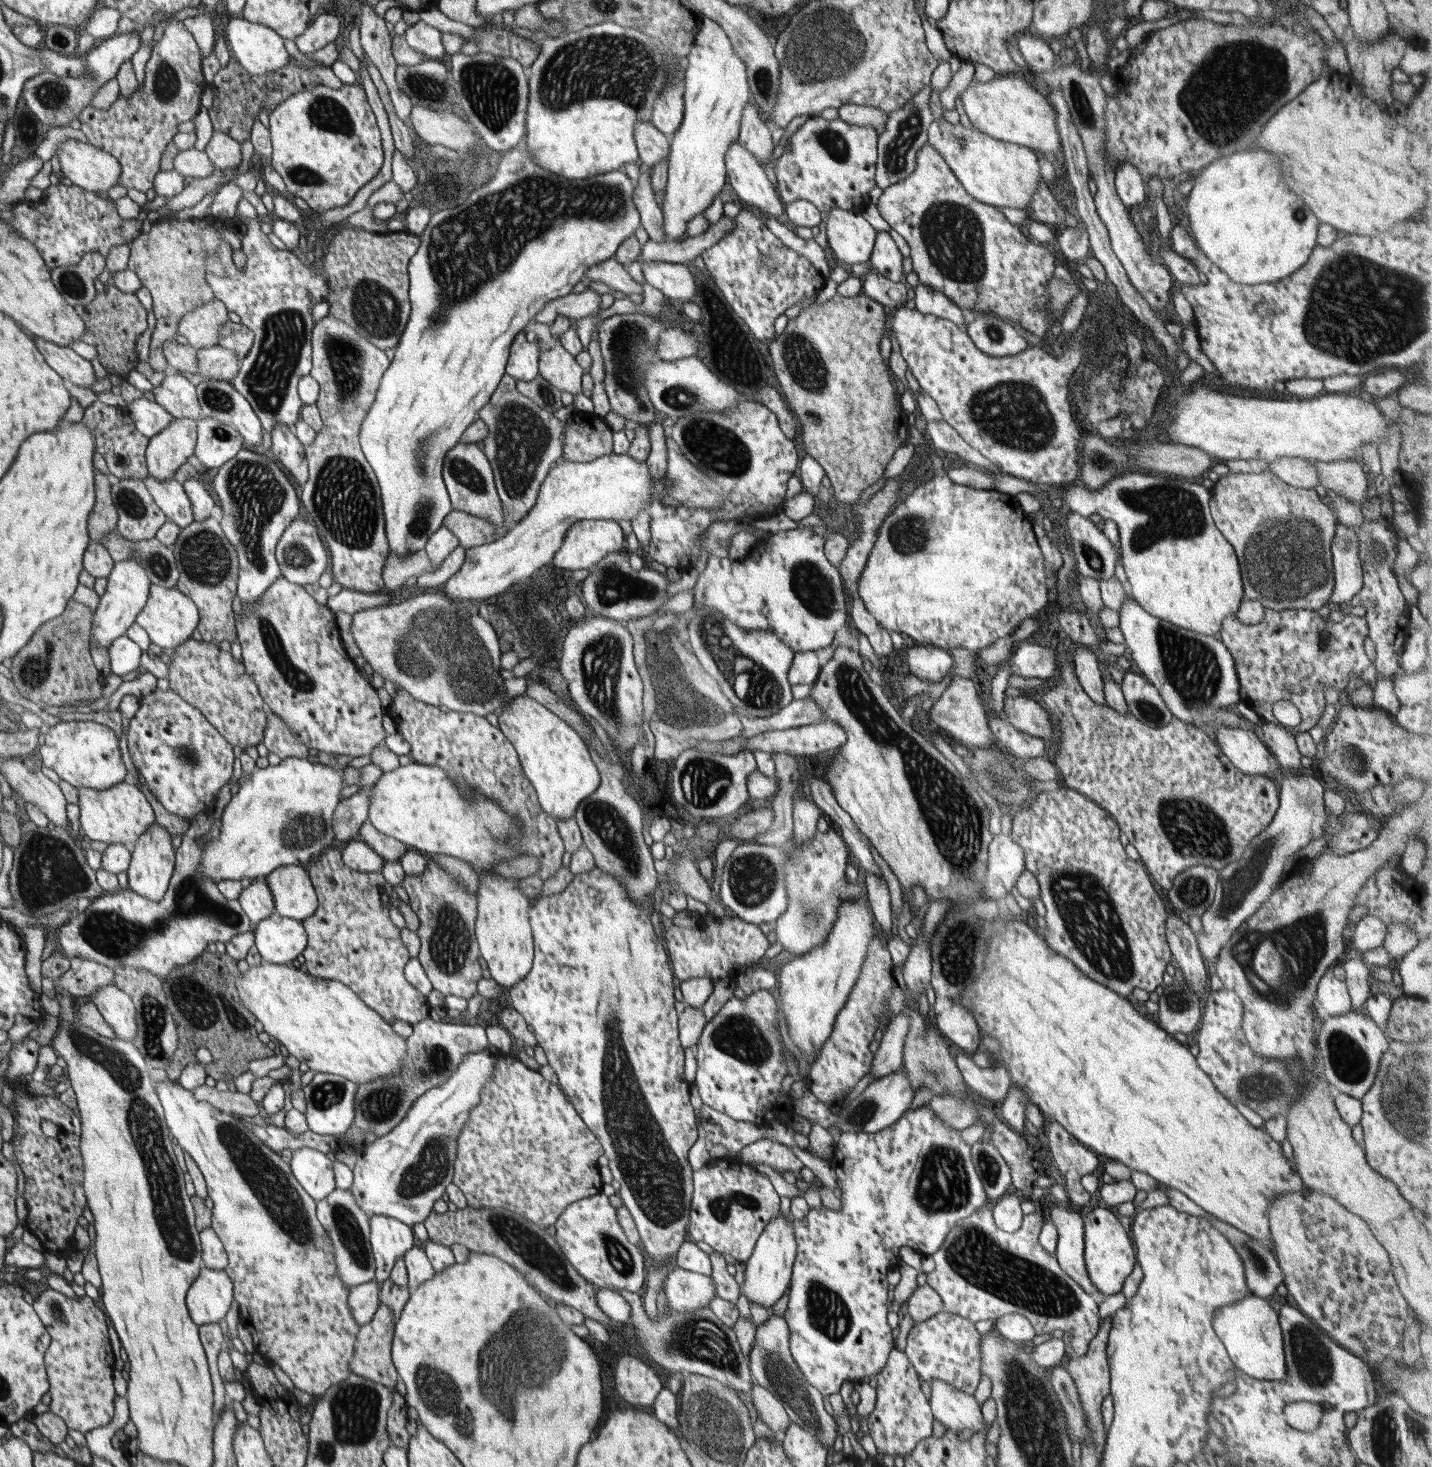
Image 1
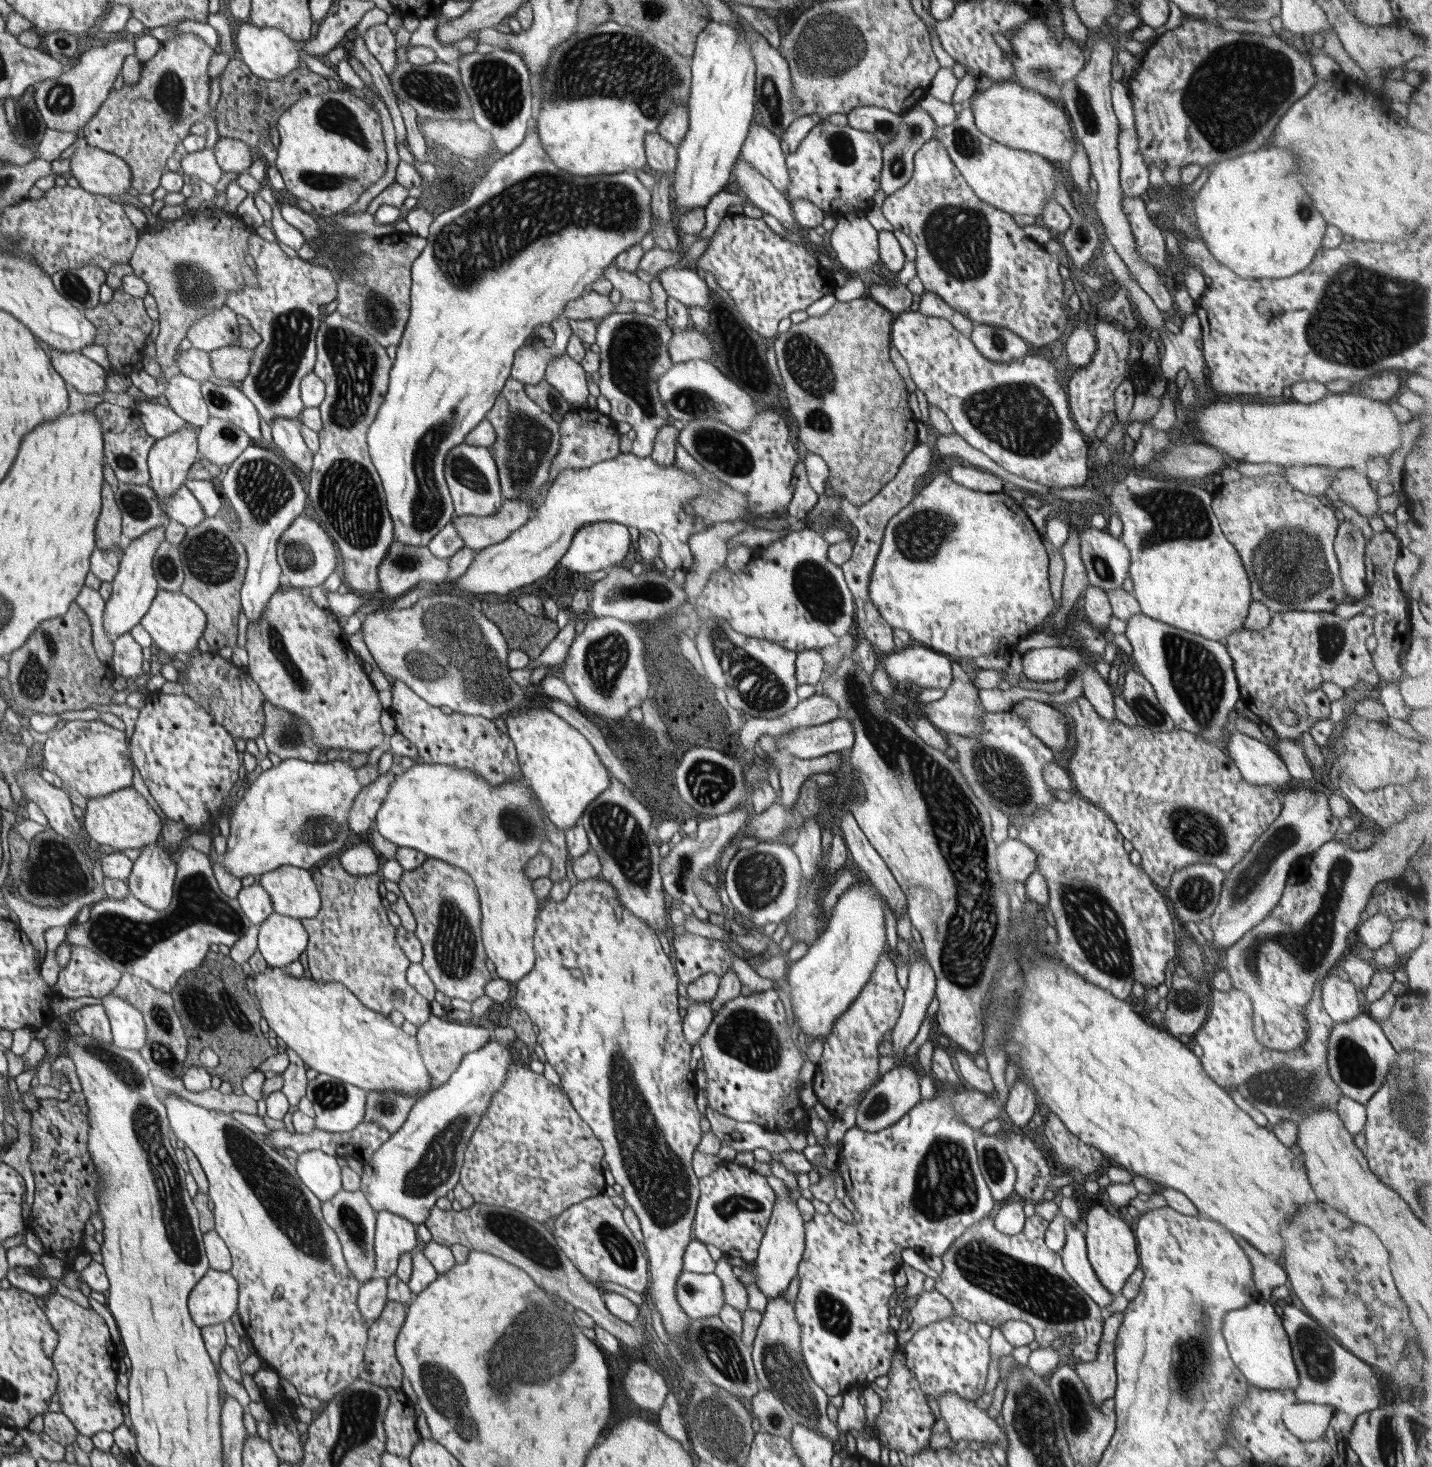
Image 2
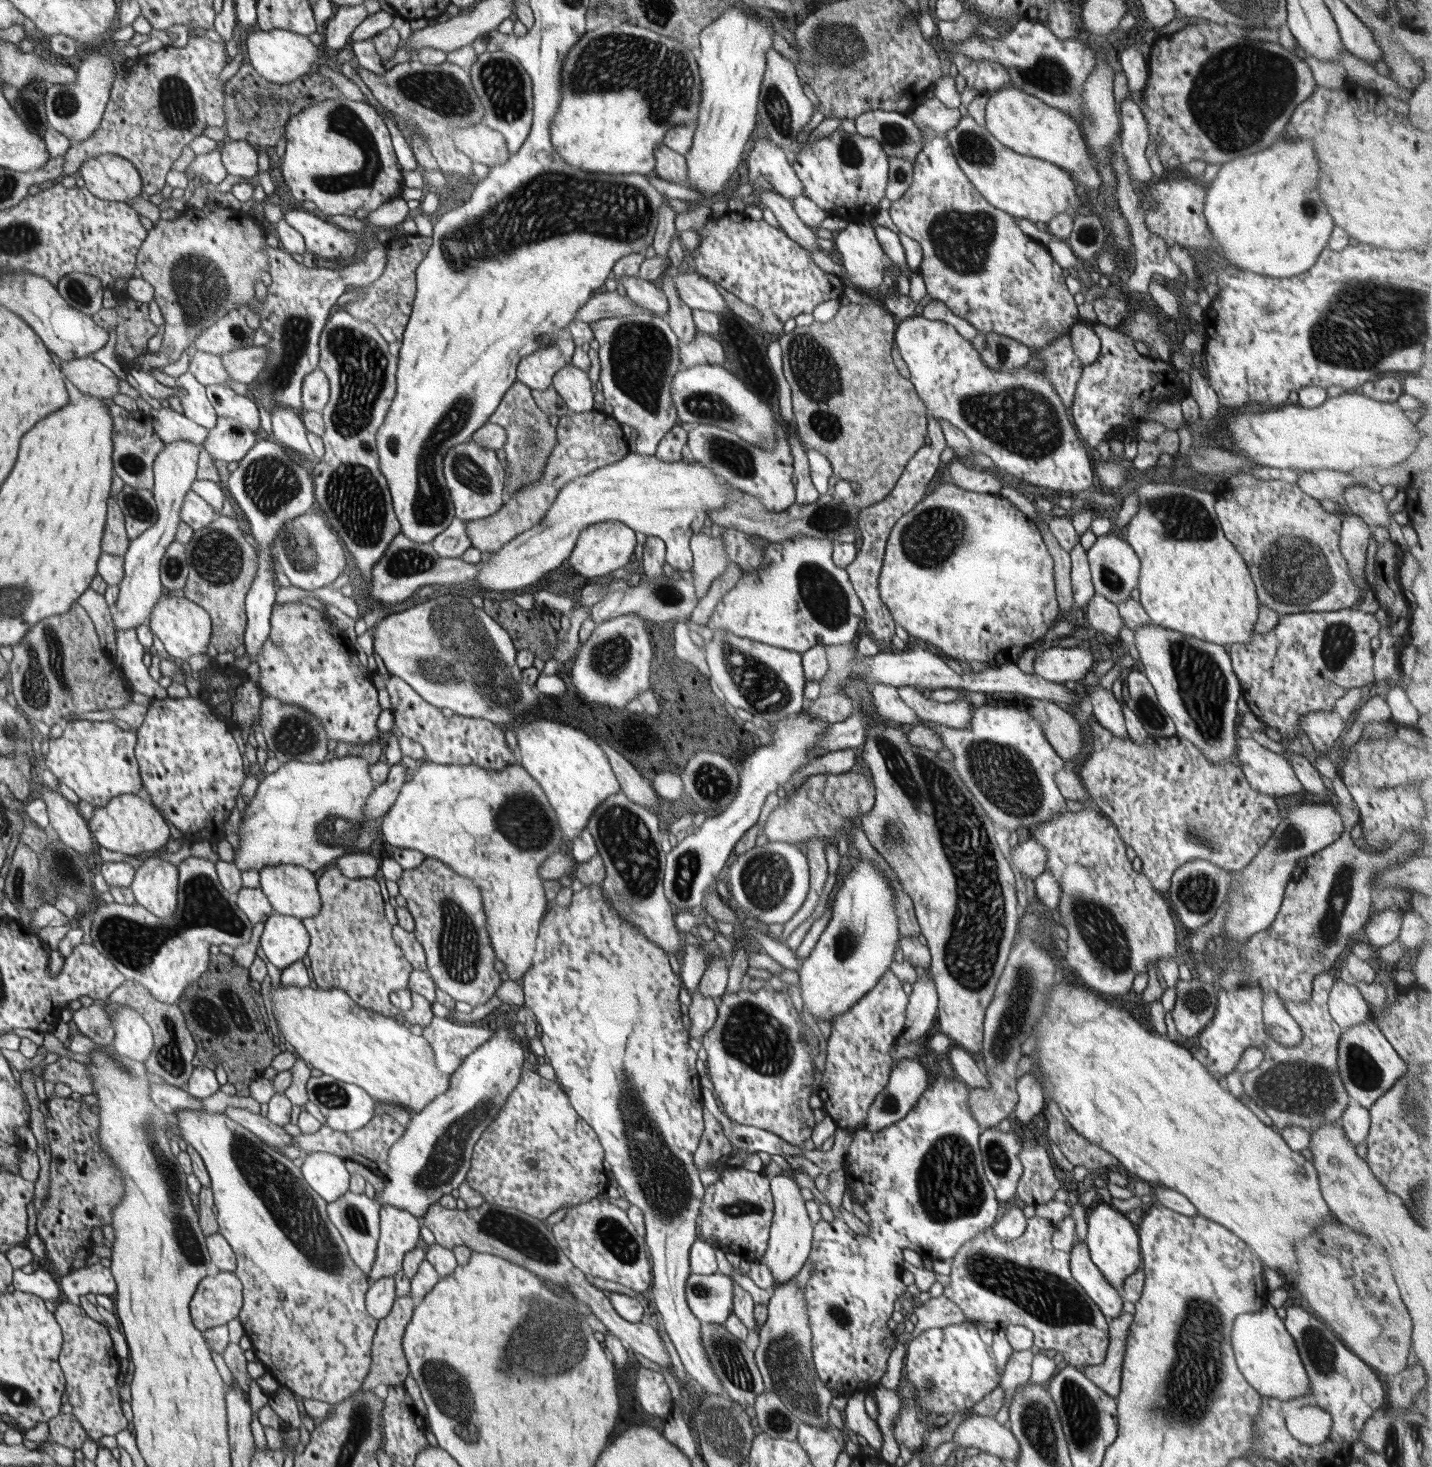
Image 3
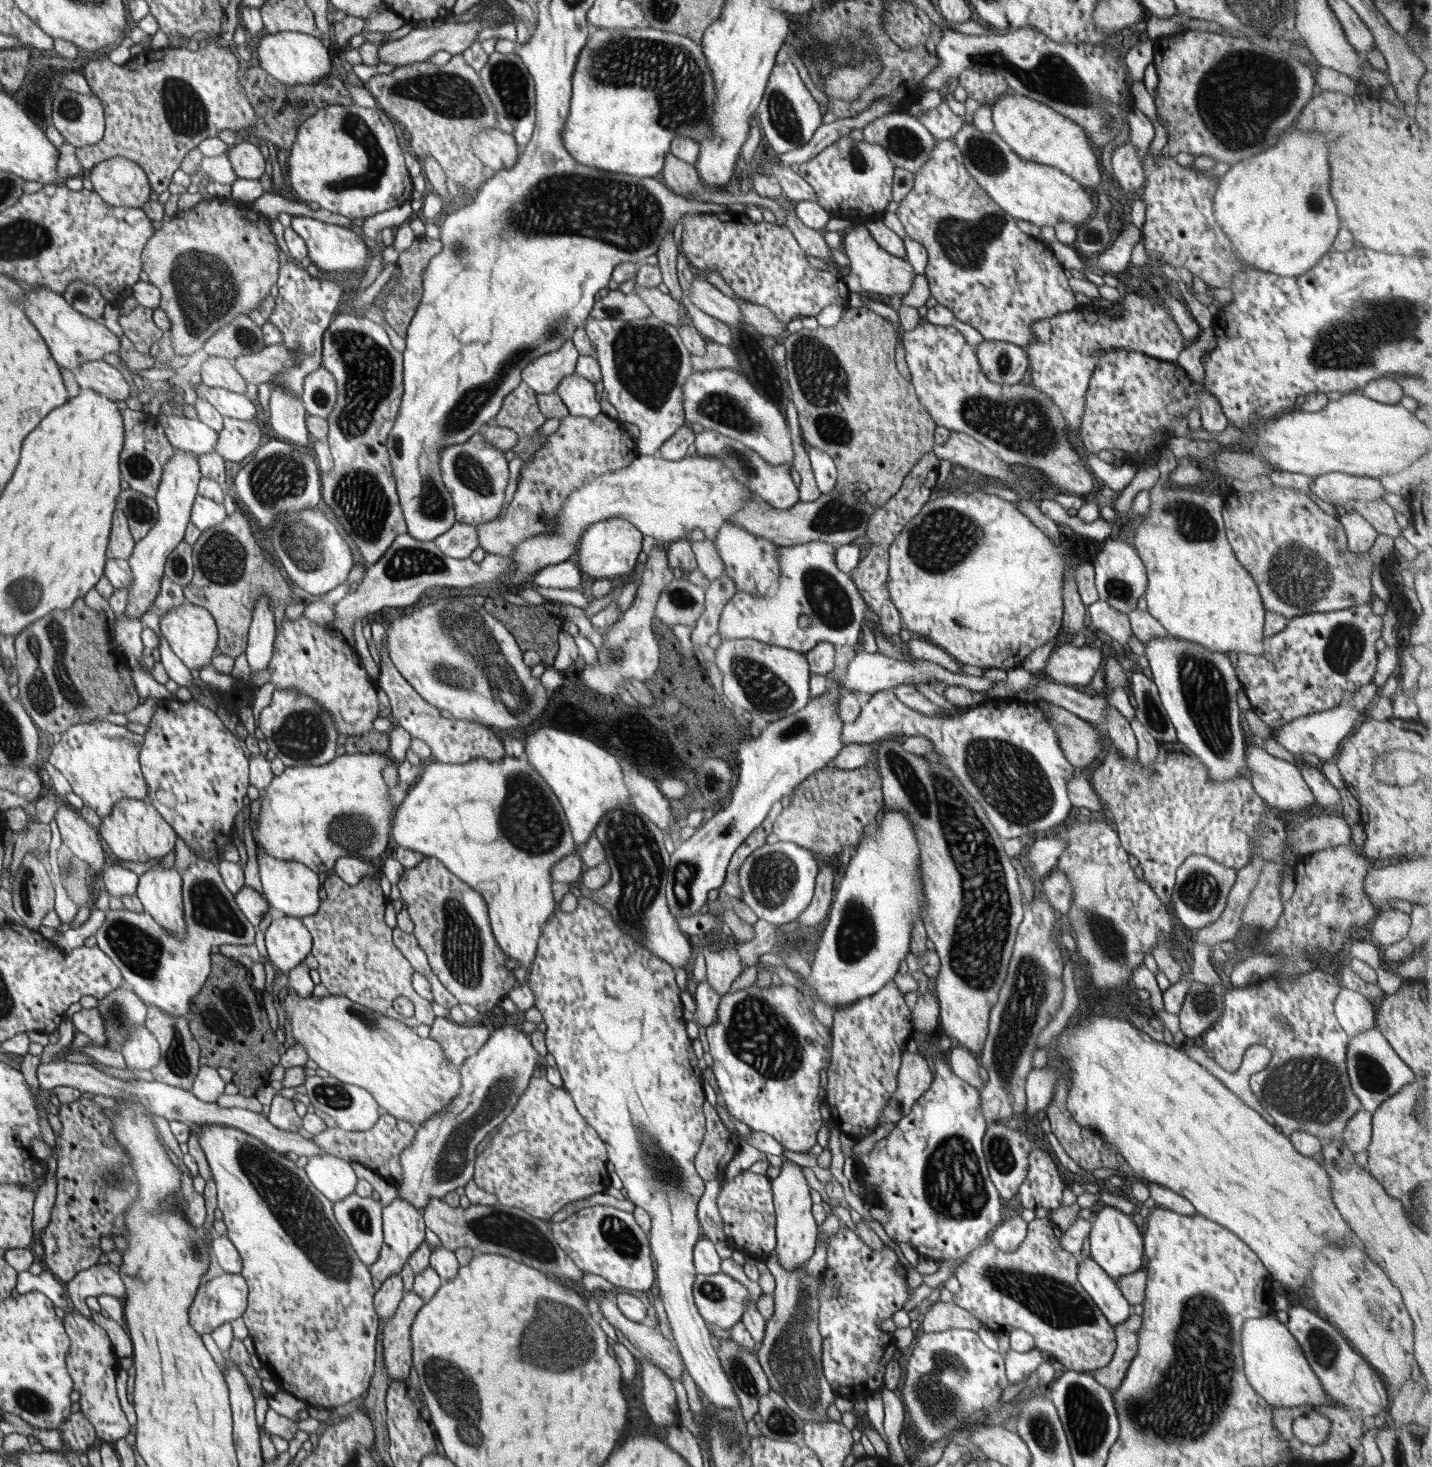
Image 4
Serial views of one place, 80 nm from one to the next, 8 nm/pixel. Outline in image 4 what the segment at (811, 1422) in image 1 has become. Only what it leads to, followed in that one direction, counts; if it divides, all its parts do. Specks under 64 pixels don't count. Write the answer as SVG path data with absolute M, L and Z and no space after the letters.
M774 1256L763 1261L775 1279L775 1309L766 1323L763 1343L755 1355L768 1377L771 1390L784 1397L790 1410L805 1421L825 1421L828 1406L837 1396L823 1373L823 1338L818 1328L819 1298L816 1297L820 1277L808 1276L806 1264L788 1272Z

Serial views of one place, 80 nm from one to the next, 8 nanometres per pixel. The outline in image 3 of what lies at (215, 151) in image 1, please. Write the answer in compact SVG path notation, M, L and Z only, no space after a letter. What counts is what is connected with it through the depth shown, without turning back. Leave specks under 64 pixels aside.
M232 140L224 142L221 152L222 162L226 170L232 176L240 178L257 177L258 172L258 153L256 146L250 145L245 140Z

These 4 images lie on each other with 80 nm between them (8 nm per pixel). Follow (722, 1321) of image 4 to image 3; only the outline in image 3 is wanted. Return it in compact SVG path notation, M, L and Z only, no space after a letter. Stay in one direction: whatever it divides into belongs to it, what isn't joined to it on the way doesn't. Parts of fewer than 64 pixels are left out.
M719 1272L712 1275L690 1274L686 1298L700 1322L724 1325L734 1308L734 1282Z

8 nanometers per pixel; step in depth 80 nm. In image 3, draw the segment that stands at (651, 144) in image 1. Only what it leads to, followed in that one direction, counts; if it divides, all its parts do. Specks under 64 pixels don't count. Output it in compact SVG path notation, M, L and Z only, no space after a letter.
M661 142L654 149L654 156L655 176L668 182L676 182L676 184L688 184L687 162L681 154Z

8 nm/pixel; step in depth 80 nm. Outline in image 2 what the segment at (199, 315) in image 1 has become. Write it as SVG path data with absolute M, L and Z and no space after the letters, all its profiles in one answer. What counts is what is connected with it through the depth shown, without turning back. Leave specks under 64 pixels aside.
M228 305L202 315L202 319L190 327L188 340L207 353L235 344L239 326L236 315Z

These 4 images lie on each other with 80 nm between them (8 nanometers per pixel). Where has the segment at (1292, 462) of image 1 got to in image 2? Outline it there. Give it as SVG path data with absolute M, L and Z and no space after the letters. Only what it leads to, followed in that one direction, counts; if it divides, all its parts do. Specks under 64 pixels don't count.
M1284 466L1286 480L1300 492L1320 496L1331 484L1334 469L1325 466Z

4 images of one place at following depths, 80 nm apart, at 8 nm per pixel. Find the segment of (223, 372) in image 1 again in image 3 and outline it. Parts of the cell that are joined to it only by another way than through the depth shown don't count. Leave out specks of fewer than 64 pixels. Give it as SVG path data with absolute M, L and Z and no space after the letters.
M266 346L239 348L220 356L226 374L236 382L250 385L266 368L269 352Z

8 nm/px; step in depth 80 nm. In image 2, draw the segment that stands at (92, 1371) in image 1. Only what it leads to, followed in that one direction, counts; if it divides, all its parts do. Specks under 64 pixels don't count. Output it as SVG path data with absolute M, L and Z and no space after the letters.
M58 1293L47 1296L45 1313L60 1335L57 1349L53 1353L53 1363L58 1371L58 1402L62 1405L62 1413L75 1424L82 1436L91 1438L97 1432L114 1432L125 1419L122 1418L122 1406L116 1396L116 1370L120 1366L120 1357L116 1356L115 1344L112 1344L104 1318L92 1312L92 1307L84 1307Z

